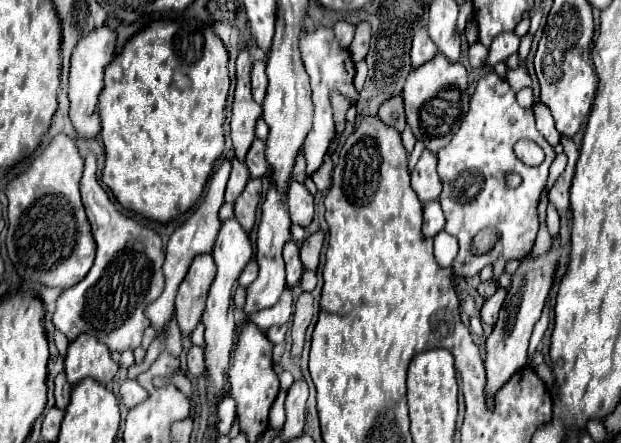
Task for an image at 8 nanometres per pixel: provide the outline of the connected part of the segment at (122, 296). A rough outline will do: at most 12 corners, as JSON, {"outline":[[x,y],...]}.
{"outline":[[85,156],[97,244],[53,324],[113,352],[141,346],[163,290],[163,242],[113,206]]}

